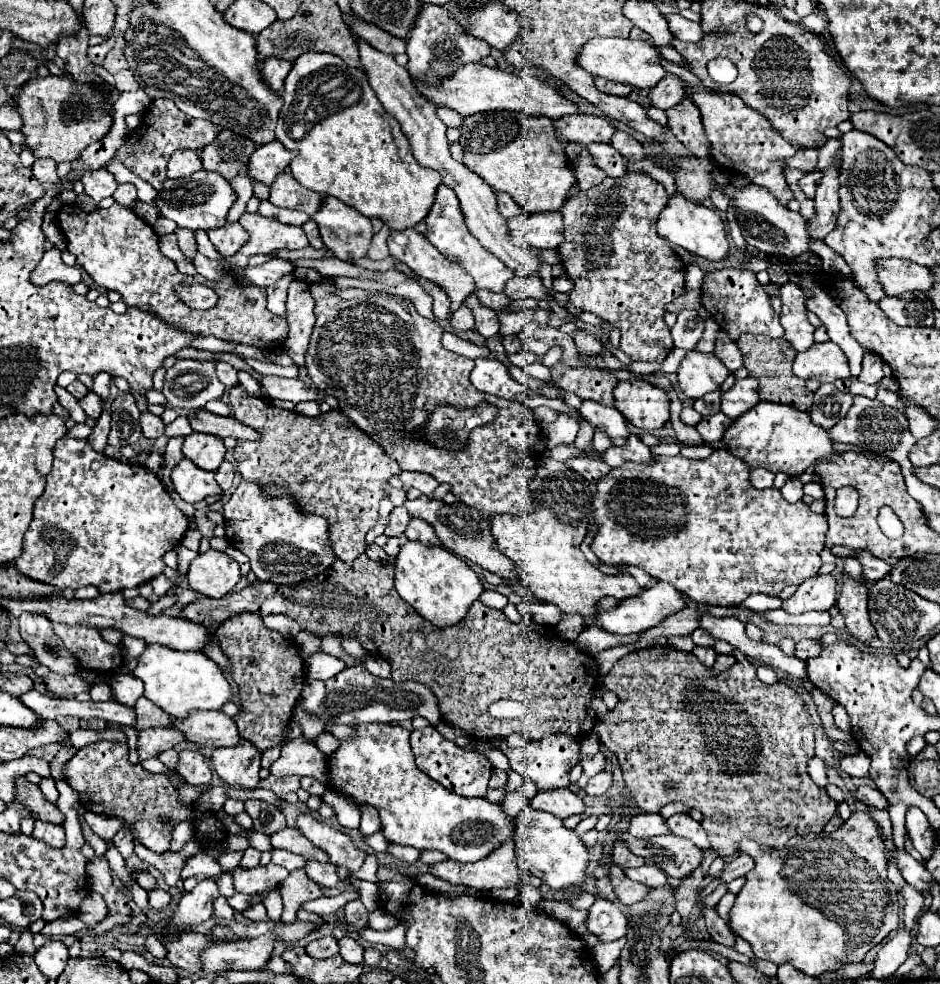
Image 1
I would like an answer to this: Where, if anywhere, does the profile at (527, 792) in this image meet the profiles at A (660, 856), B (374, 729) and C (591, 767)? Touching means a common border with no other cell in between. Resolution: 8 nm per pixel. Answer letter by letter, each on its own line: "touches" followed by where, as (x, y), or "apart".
A: apart
B: touches (505, 814)
C: apart

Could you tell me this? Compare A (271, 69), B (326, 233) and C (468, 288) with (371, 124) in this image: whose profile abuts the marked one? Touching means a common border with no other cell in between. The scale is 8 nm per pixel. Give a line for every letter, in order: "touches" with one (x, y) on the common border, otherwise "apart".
A: touches (285, 78)
B: touches (348, 204)
C: touches (403, 229)

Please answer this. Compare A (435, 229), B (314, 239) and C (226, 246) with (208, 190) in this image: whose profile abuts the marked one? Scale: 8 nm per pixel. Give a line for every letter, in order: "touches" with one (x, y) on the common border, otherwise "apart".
A: apart
B: apart
C: touches (216, 227)

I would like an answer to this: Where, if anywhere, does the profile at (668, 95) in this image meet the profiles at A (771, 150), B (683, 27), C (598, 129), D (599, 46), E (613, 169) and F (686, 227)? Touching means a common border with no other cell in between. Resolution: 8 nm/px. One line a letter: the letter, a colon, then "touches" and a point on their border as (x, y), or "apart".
A: touches (684, 89)
B: apart
C: apart
D: touches (657, 81)
E: apart
F: apart

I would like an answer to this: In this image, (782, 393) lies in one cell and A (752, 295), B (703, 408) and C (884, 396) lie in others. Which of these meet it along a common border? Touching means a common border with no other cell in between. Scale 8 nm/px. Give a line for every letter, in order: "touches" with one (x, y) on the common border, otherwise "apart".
A: touches (759, 334)
B: apart
C: apart

